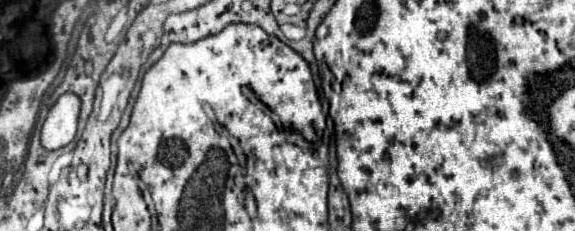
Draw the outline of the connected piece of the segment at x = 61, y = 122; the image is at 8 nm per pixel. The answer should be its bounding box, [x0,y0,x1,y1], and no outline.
[41,93,81,151]

